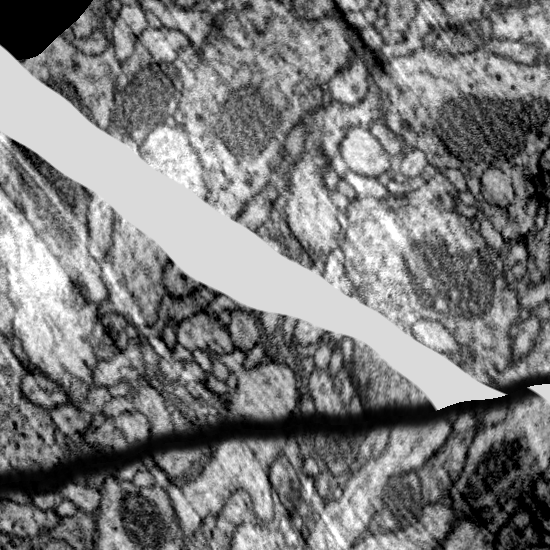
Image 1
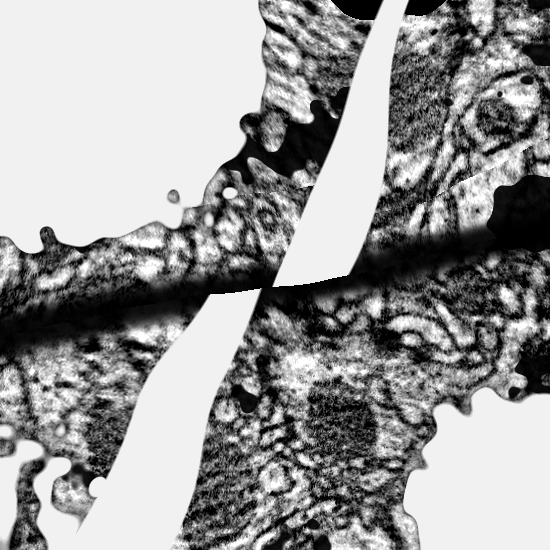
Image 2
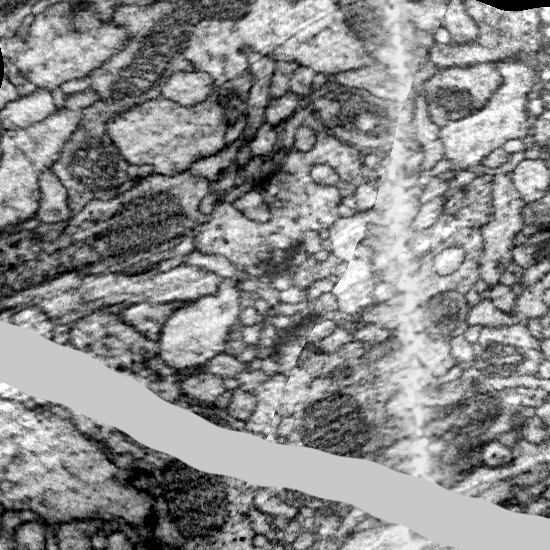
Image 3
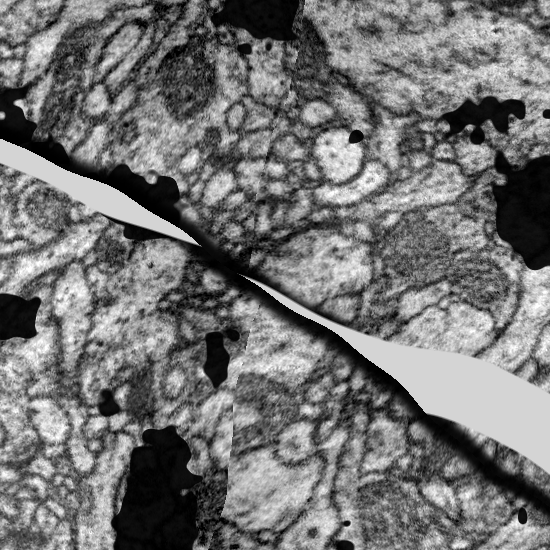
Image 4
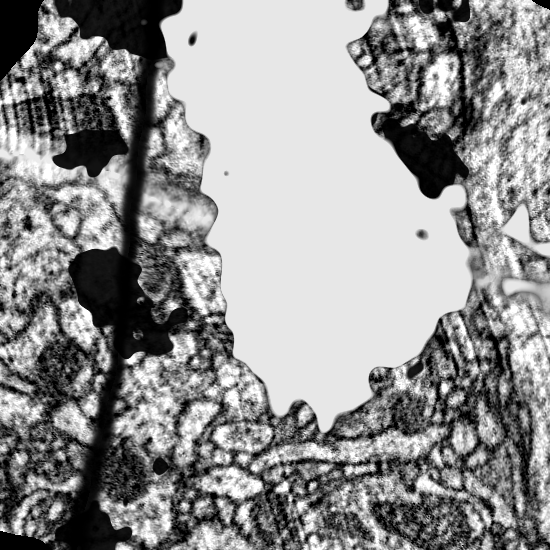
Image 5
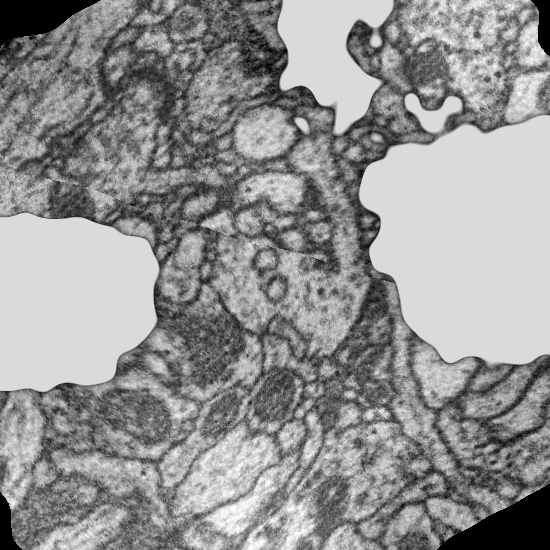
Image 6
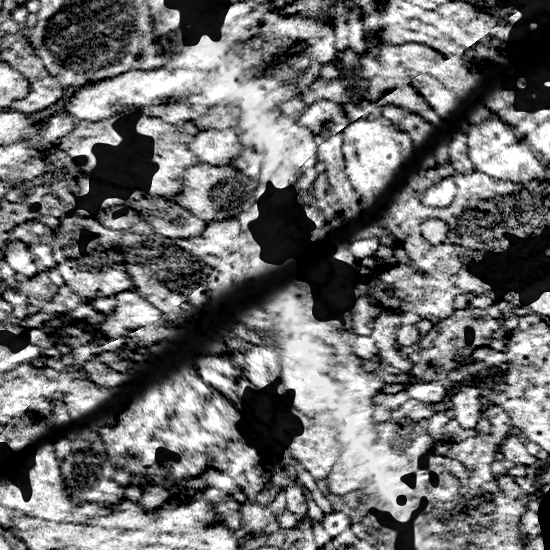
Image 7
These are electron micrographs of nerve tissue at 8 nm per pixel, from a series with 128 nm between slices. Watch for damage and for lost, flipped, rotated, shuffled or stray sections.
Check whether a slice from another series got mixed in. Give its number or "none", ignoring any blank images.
none

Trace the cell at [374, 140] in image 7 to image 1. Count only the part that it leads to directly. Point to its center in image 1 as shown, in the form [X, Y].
[25, 180]

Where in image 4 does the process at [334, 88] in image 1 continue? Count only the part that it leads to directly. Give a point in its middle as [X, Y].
[374, 174]

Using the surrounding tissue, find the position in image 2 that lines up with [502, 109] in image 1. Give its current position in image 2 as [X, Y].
[203, 528]

